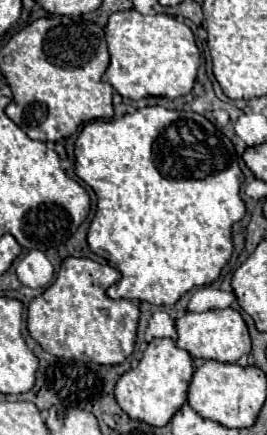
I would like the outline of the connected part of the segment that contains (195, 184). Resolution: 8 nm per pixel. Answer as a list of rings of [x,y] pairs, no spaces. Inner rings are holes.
[[[159,105],[137,109],[135,113],[123,115],[121,119],[89,121],[89,123],[85,123],[85,127],[81,129],[81,133],[75,141],[75,159],[77,159],[75,161],[77,177],[81,177],[97,195],[97,211],[95,211],[89,231],[87,231],[89,249],[93,253],[97,253],[99,257],[107,259],[109,265],[113,265],[115,269],[121,271],[121,279],[107,289],[107,295],[111,299],[139,299],[139,301],[147,301],[153,305],[173,305],[189,289],[209,285],[219,277],[221,269],[225,267],[225,263],[229,261],[231,251],[233,251],[231,225],[241,221],[245,215],[245,203],[239,195],[241,183],[245,177],[239,169],[239,161],[237,161],[233,143],[211,121],[207,121],[203,115],[193,113],[193,111],[173,111],[173,109],[165,109]]]

